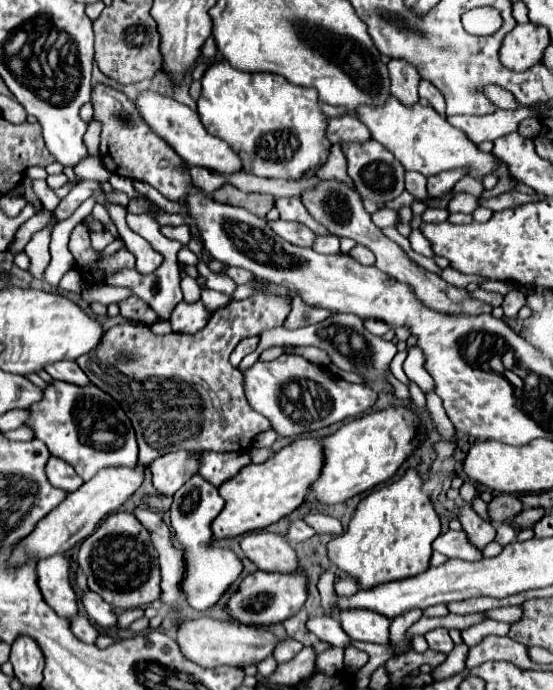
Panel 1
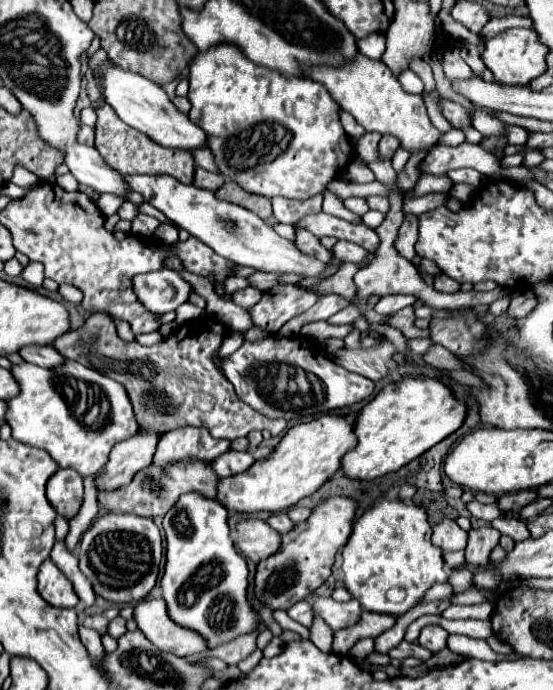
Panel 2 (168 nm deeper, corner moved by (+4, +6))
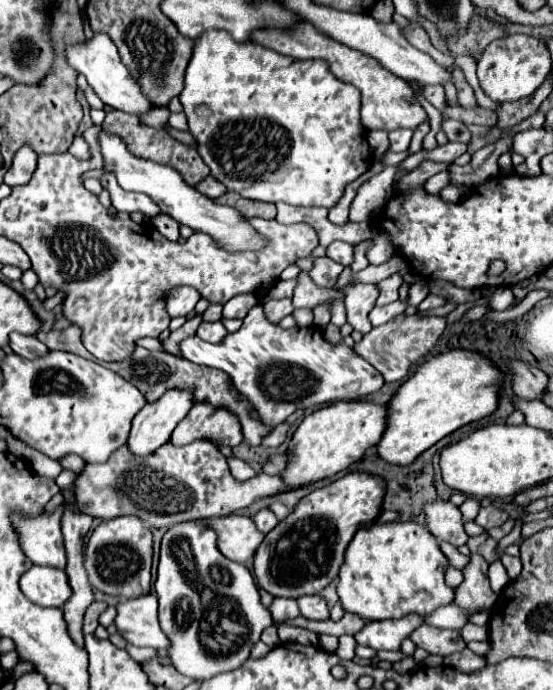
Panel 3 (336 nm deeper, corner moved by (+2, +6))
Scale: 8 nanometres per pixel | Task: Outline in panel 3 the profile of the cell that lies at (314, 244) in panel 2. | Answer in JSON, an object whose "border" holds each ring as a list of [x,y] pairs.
{"border":[[[322,257],[322,259],[314,259],[314,269],[310,271],[310,277],[312,277],[312,281],[318,287],[334,289],[336,281],[338,281],[338,275],[342,273],[342,269],[344,267],[340,263],[334,263],[332,259]]]}

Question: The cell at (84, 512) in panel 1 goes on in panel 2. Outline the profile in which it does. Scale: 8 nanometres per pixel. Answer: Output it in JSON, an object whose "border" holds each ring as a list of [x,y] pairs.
{"border":[[[136,433],[128,441],[120,441],[110,451],[110,459],[100,473],[94,477],[98,491],[112,491],[128,485],[134,473],[152,463],[156,451],[158,435],[154,433]]]}

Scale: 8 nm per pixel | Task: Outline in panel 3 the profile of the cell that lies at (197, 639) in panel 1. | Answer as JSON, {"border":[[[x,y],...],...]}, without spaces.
{"border":[[[154,595],[120,601],[116,605],[114,625],[136,647],[166,649],[170,645],[158,623],[158,601]]]}

